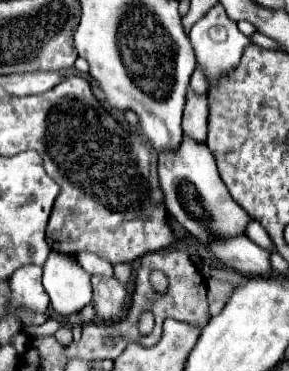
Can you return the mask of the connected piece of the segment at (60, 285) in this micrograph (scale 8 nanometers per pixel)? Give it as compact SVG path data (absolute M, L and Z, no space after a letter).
M51 252L43 266L43 286L57 314L69 316L91 302L91 276L71 256Z

